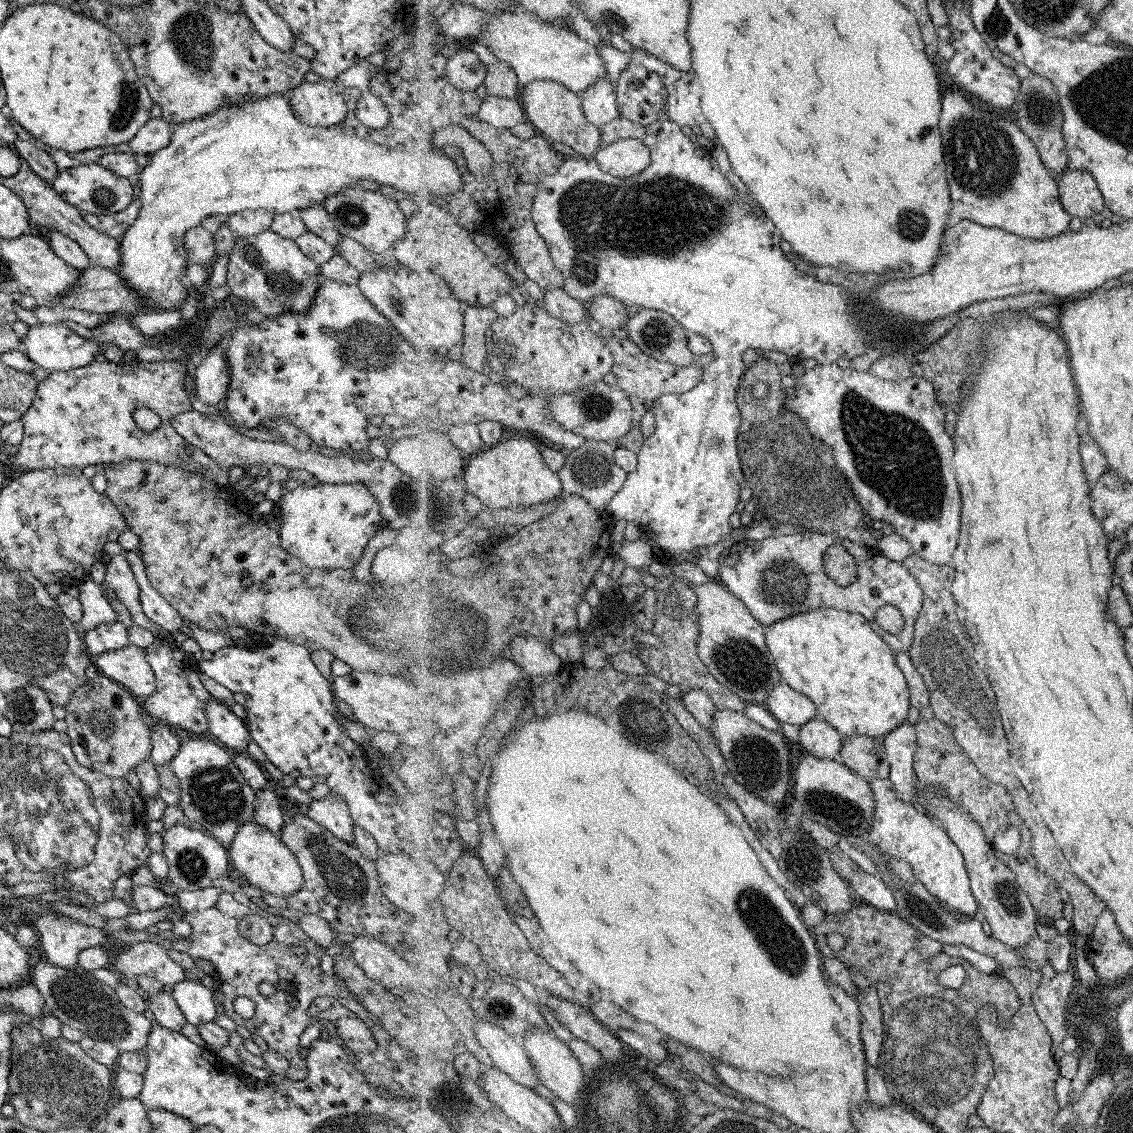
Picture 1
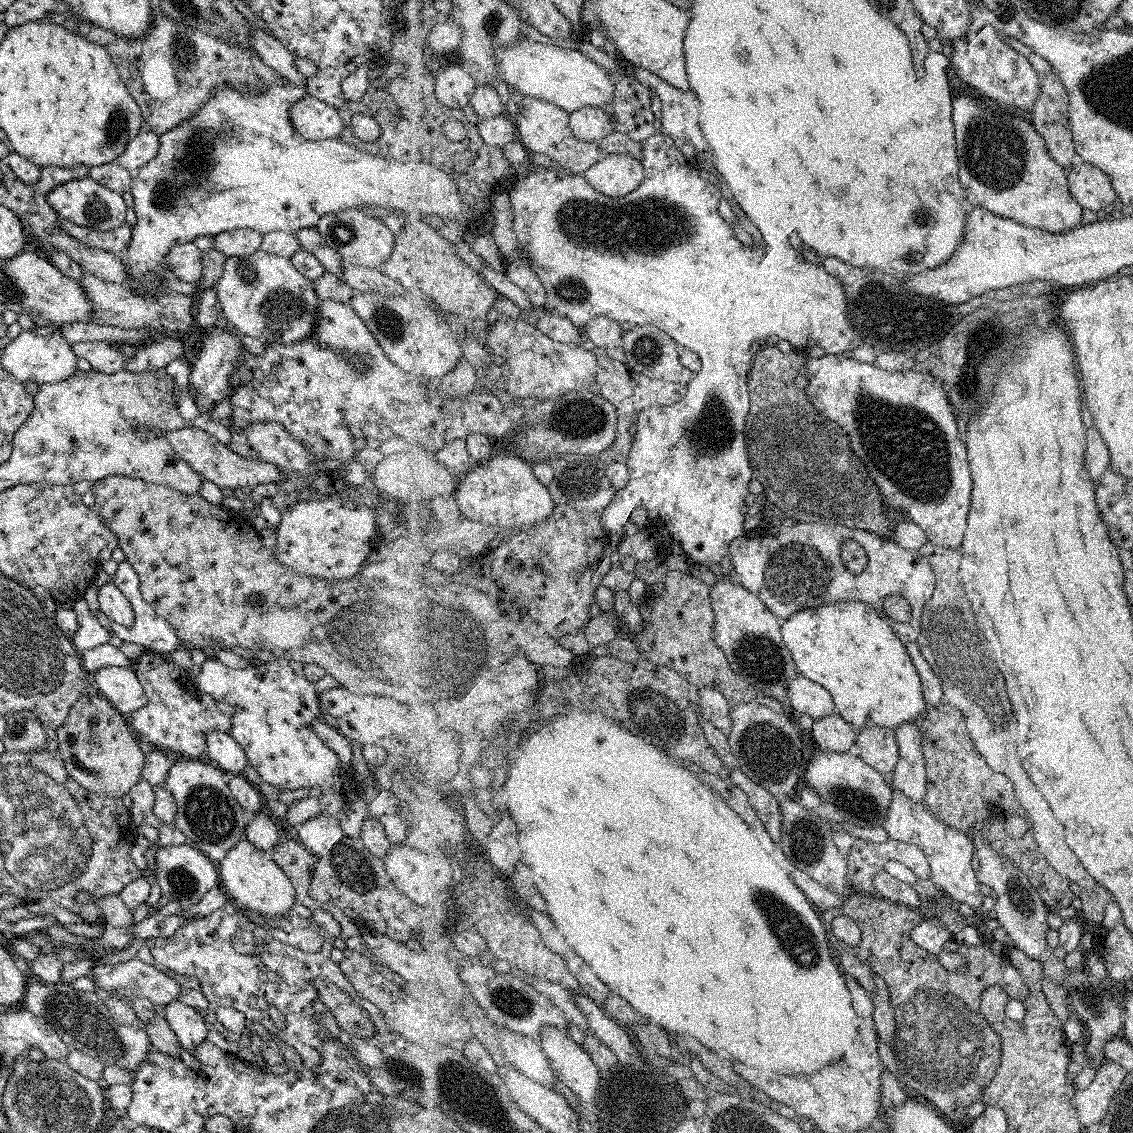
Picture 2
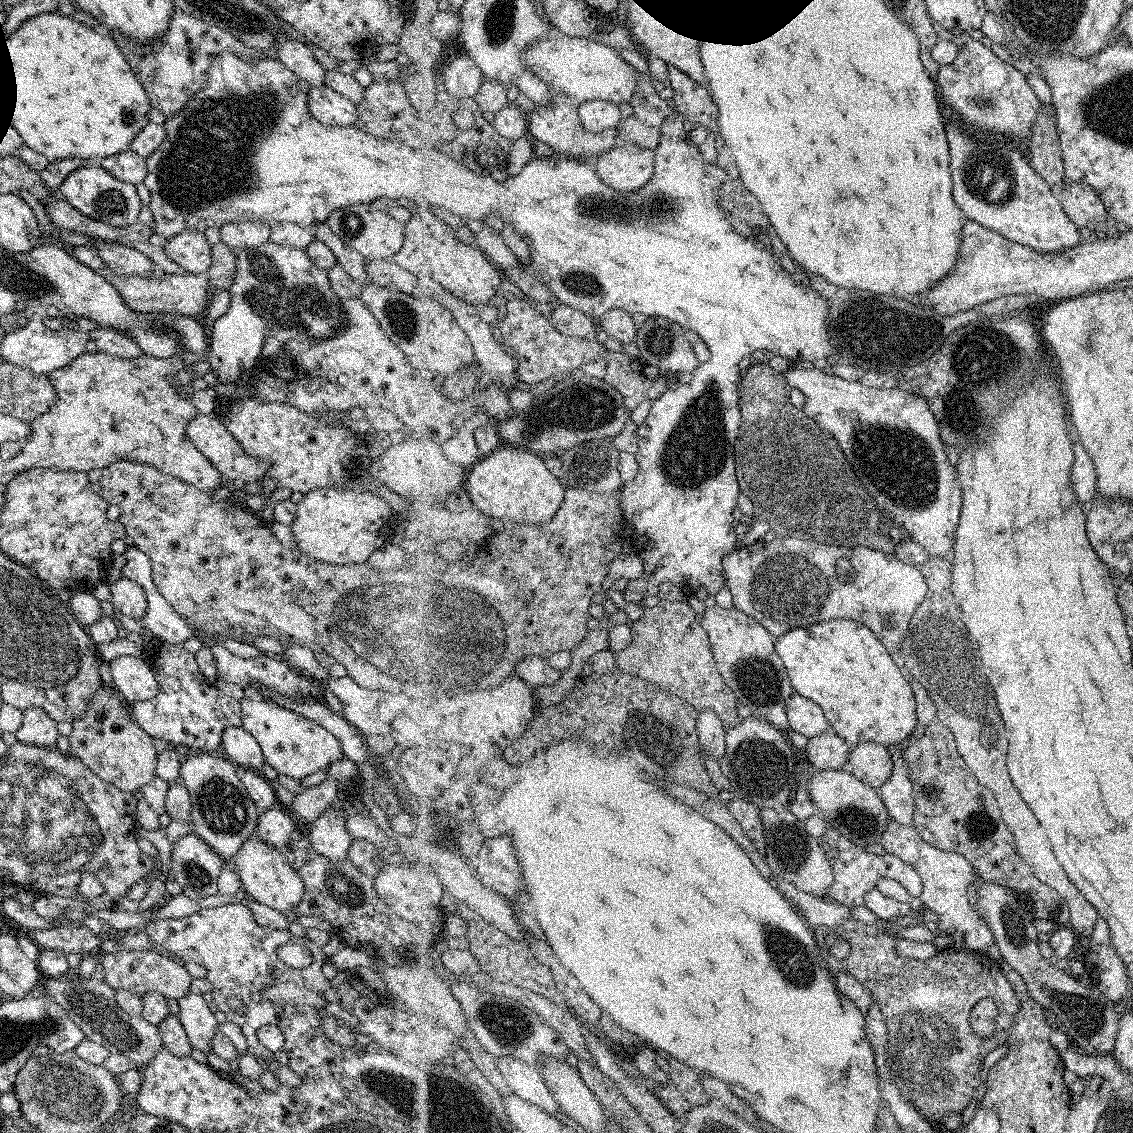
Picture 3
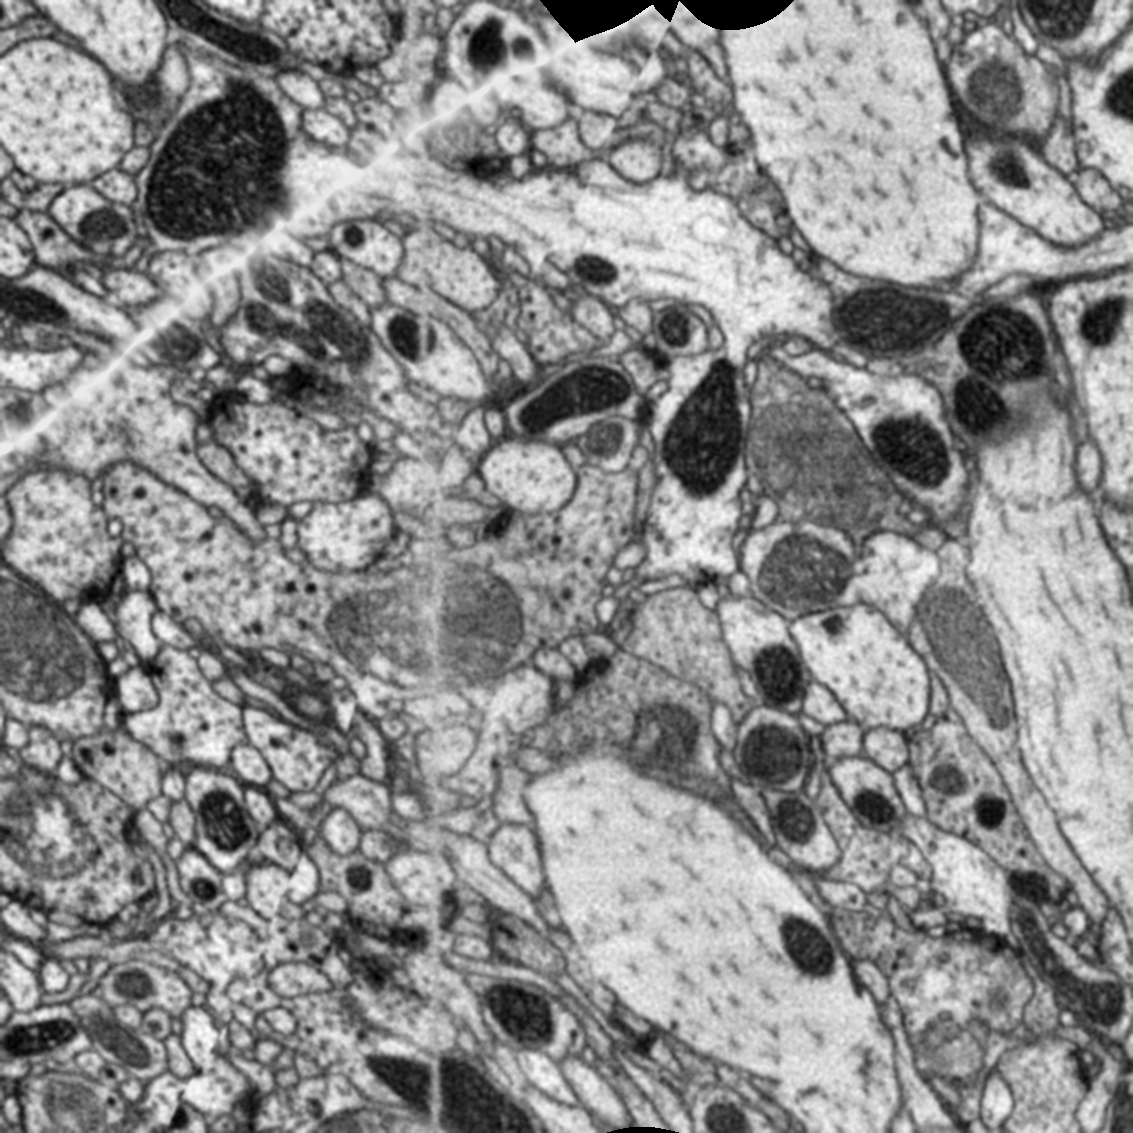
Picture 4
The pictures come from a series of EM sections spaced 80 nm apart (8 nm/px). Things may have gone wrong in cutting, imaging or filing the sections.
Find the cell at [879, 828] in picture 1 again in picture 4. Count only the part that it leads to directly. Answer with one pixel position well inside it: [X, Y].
[972, 884]

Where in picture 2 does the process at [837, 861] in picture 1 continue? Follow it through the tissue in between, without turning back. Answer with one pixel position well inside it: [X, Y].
[891, 889]

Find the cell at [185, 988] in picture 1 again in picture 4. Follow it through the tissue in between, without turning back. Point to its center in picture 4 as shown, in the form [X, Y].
[199, 1040]

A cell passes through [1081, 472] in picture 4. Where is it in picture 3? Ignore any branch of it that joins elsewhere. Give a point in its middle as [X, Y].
[1085, 477]

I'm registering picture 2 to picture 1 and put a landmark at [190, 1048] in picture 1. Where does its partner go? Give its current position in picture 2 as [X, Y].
[181, 1061]

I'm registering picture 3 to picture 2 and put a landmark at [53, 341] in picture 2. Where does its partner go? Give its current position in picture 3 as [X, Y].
[62, 328]

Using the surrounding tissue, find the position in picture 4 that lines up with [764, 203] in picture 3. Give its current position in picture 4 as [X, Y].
[776, 185]

